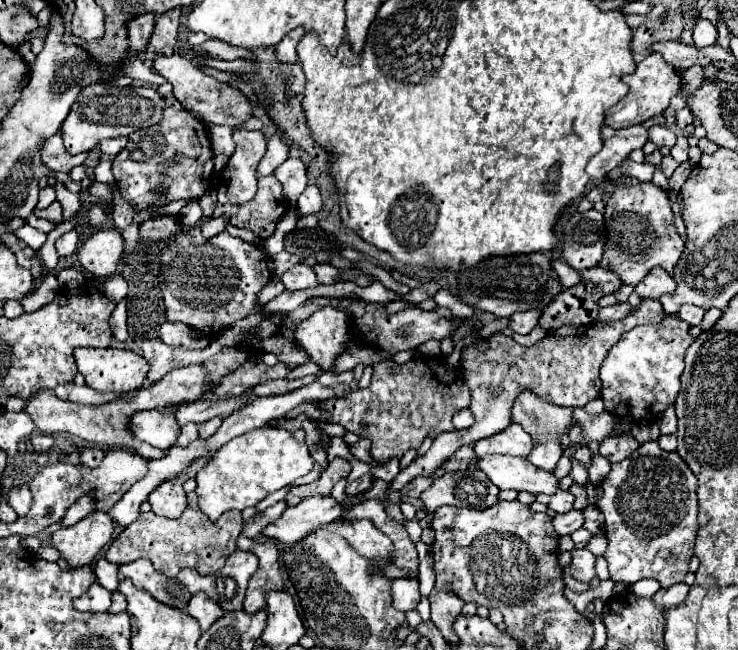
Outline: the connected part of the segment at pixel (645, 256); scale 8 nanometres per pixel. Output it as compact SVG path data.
M636 178L618 186L616 192L606 200L604 208L606 244L598 268L612 270L622 284L640 284L654 266L664 268L674 276L674 268L684 252L684 240L676 232L672 202L652 182L638 182Z

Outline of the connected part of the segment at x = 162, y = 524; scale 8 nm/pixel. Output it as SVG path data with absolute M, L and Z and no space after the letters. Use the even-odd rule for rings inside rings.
M196 492L188 494L188 506L176 520L158 516L154 512L140 514L138 520L124 528L122 534L110 544L106 560L120 566L124 562L134 562L136 558L148 558L154 568L168 578L174 578L186 566L196 568L200 574L218 572L226 558L236 550L236 538L242 532L242 512L224 512L216 522L212 522L204 512L200 512L196 500Z

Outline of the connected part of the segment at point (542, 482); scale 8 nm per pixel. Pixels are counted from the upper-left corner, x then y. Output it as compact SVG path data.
M492 454L476 460L476 466L488 474L488 478L500 488L512 490L526 490L532 494L554 494L558 490L558 480L552 472L540 470L524 458L506 456L506 454Z

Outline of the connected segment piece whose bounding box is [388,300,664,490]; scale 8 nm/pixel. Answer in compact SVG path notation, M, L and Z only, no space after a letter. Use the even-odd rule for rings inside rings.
M642 300L642 304L634 310L634 314L626 320L614 322L610 326L606 324L588 324L578 328L562 326L556 332L548 332L540 342L528 348L520 346L502 332L496 332L490 338L480 338L472 346L464 346L460 366L464 368L464 382L472 394L470 410L474 414L474 426L466 430L452 430L438 434L430 450L418 456L410 466L402 468L388 488L400 490L416 476L430 478L438 470L438 466L442 466L442 462L454 456L454 452L460 446L474 444L476 440L502 432L512 422L510 408L522 390L530 388L542 398L548 398L550 402L556 402L560 406L586 406L590 400L594 400L600 394L600 380L596 392L596 378L600 374L600 364L604 362L604 356L610 352L610 348L620 340L620 336L638 324L658 324L662 322L662 318L664 310L658 300Z

